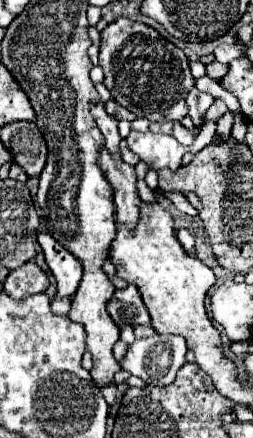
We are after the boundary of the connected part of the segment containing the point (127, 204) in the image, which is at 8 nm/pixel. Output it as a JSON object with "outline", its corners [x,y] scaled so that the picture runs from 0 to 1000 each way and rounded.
{"outline":[[[399,340],[399,386],[415,390],[431,418],[455,432],[455,477],[462,477],[462,505],[486,509],[510,527],[534,527],[549,509],[549,441],[542,441],[542,404],[534,381],[486,372],[486,368],[439,368],[439,354],[423,340]]]}

